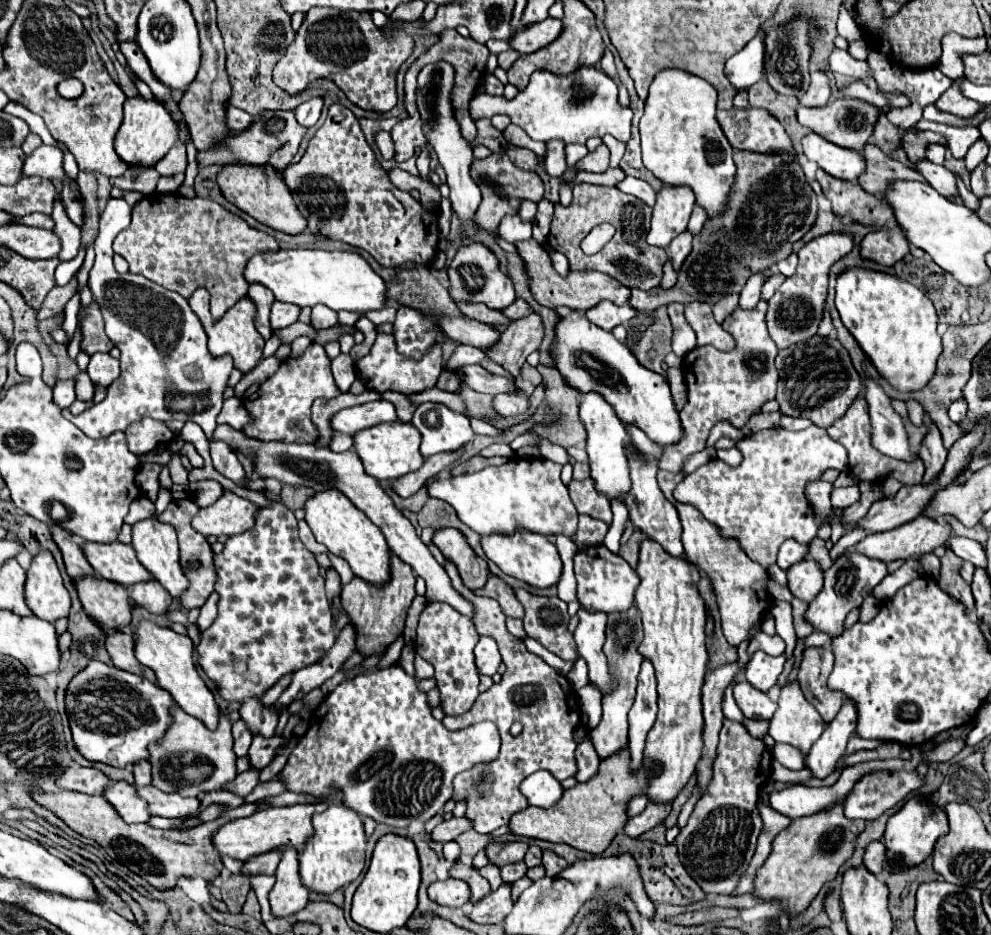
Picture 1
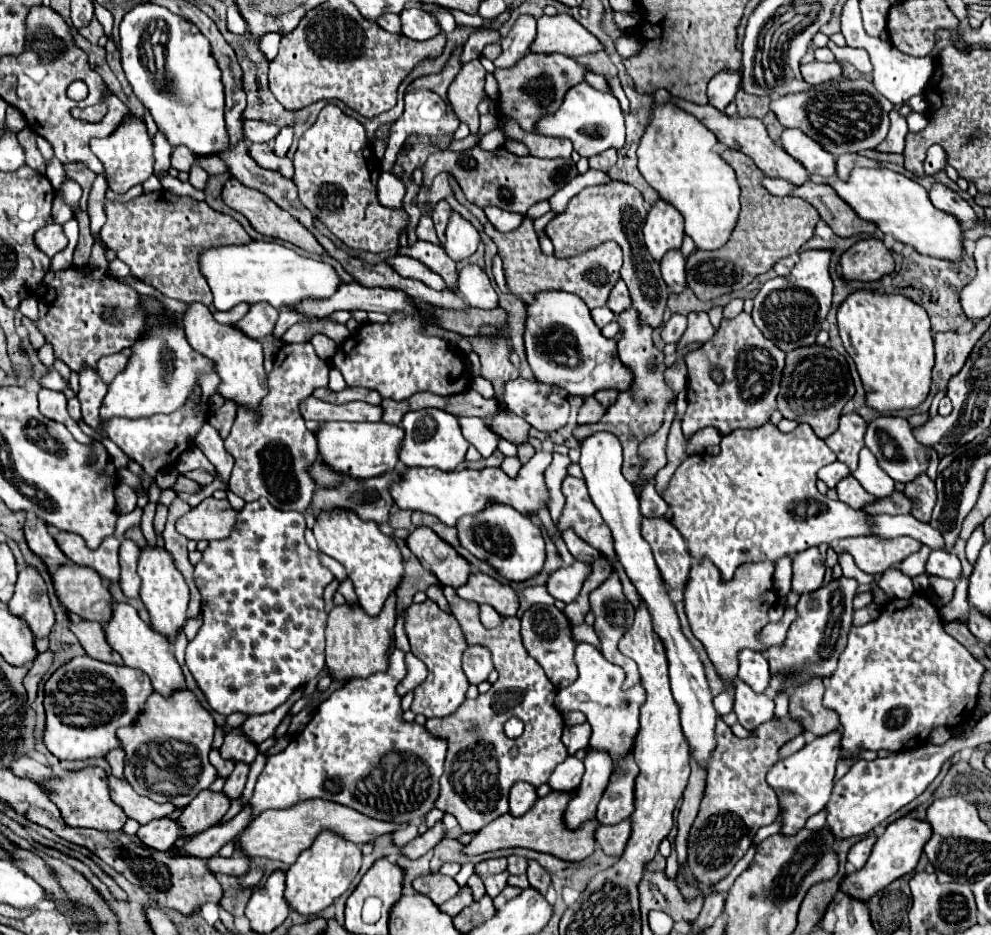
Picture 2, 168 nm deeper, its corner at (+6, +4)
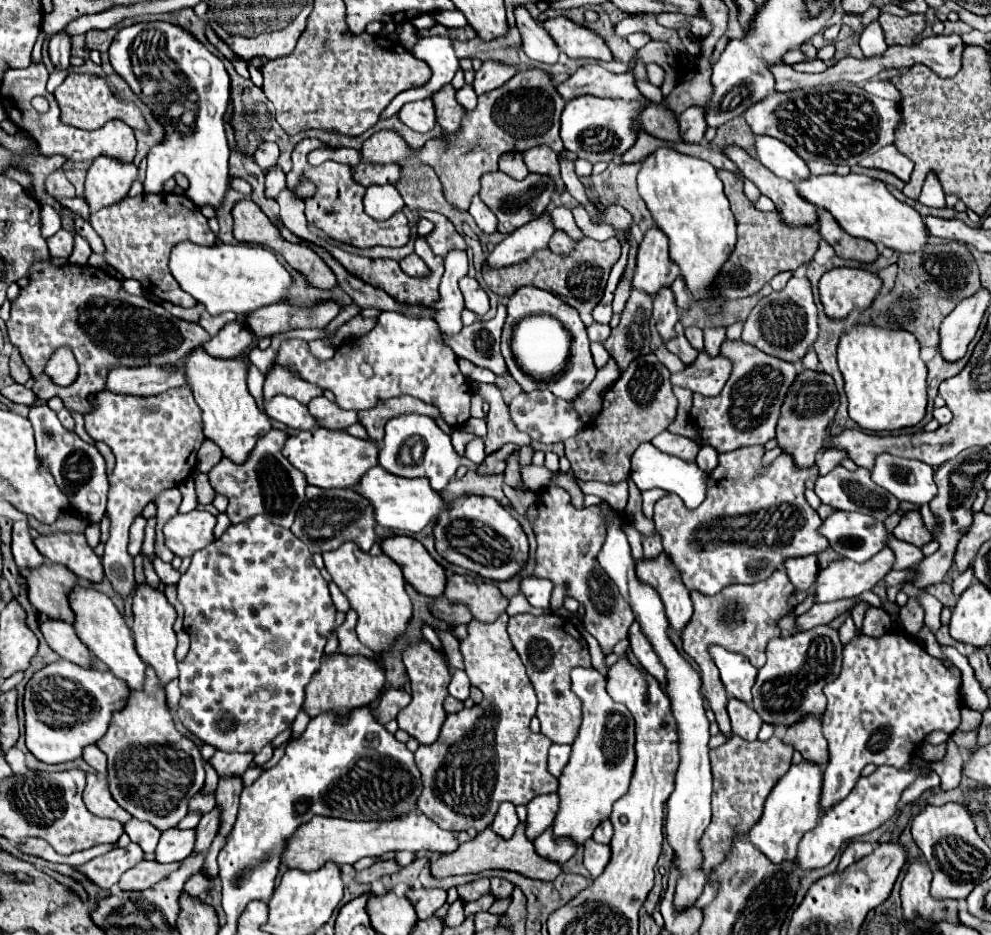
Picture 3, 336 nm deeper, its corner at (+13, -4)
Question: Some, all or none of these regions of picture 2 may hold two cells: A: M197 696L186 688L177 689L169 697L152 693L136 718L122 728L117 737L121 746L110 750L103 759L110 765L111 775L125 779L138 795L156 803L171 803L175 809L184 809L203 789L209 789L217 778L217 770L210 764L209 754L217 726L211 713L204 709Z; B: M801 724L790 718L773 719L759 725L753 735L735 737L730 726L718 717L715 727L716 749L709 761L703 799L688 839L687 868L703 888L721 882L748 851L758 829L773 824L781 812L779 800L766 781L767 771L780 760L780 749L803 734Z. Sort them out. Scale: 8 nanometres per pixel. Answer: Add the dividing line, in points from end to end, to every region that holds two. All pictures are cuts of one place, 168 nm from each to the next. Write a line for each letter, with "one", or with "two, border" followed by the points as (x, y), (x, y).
A: two, border (121, 746), (124, 754), (123, 776), (125, 778)
B: one

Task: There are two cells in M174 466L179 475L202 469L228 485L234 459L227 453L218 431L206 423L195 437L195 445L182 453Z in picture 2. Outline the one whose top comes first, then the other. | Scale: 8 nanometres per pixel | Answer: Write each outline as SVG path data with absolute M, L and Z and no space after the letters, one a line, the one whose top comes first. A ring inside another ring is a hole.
M206 423L199 430L198 436L195 437L195 445L214 465L220 481L228 485L232 468L234 468L234 459L227 453L224 441L218 435L218 431L214 429L214 426Z
M196 445L182 453L174 466L179 475L202 469L202 471L208 471L208 473L214 475L214 479L219 478L214 465L208 461L206 455Z

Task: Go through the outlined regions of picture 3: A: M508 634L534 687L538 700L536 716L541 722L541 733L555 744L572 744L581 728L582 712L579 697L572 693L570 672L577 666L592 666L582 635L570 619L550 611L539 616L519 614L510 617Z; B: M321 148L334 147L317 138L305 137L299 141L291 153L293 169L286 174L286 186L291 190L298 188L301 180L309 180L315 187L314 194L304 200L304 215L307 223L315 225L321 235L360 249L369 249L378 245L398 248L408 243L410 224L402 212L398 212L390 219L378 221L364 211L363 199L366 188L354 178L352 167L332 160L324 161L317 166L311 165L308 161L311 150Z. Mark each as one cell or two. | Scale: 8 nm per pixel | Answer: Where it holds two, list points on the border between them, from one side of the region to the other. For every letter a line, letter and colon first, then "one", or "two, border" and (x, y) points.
A: one
B: one

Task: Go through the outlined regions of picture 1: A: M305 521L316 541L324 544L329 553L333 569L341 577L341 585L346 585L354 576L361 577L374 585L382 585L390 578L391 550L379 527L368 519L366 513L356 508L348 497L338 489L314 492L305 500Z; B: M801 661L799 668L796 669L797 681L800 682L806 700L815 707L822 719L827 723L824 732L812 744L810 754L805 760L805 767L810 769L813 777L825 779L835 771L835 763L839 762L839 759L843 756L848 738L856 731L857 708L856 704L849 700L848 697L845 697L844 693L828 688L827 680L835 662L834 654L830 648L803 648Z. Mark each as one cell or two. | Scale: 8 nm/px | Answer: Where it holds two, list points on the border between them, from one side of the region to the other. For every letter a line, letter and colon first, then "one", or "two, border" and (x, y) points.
A: two, border (329, 553), (333, 552), (341, 556), (347, 562), (354, 575)
B: two, border (845, 697), (834, 718), (827, 724)

